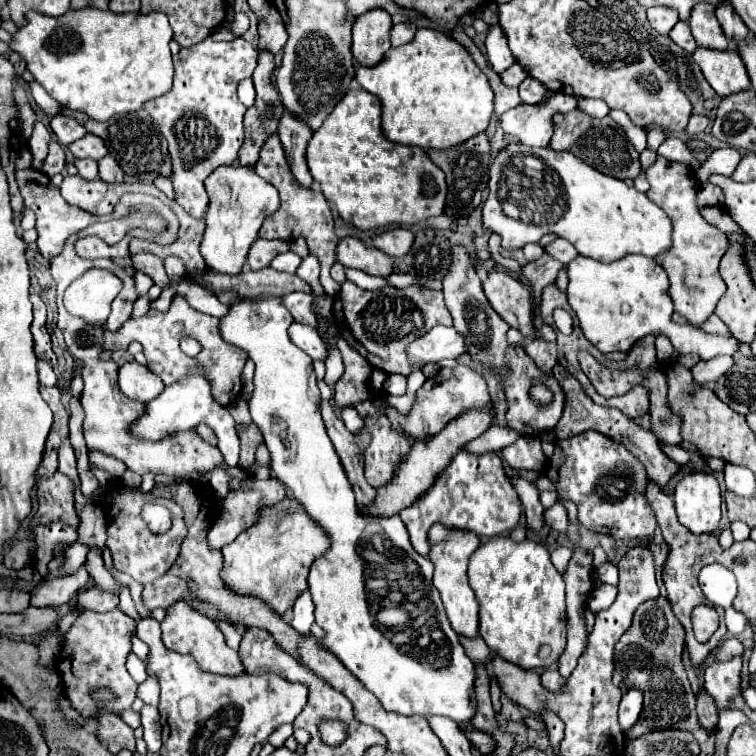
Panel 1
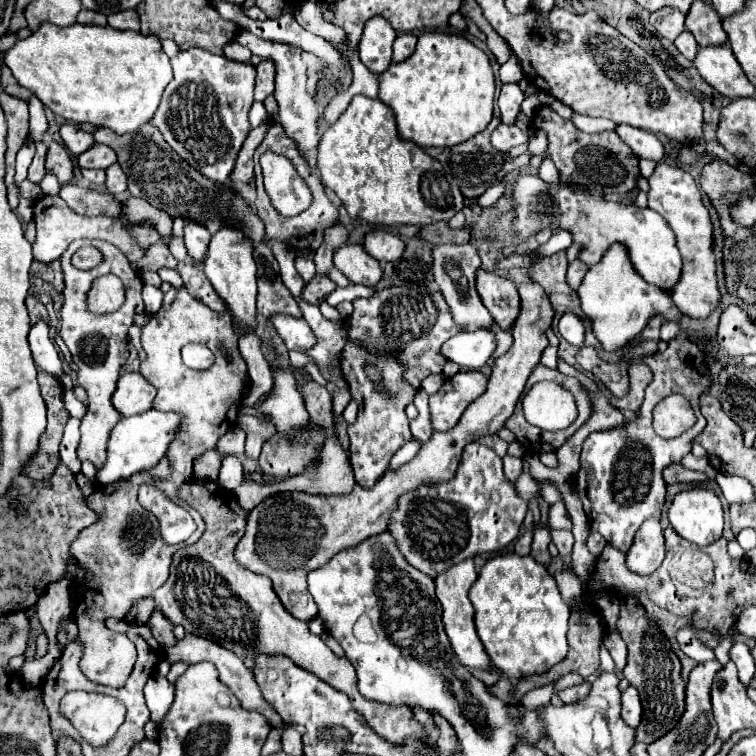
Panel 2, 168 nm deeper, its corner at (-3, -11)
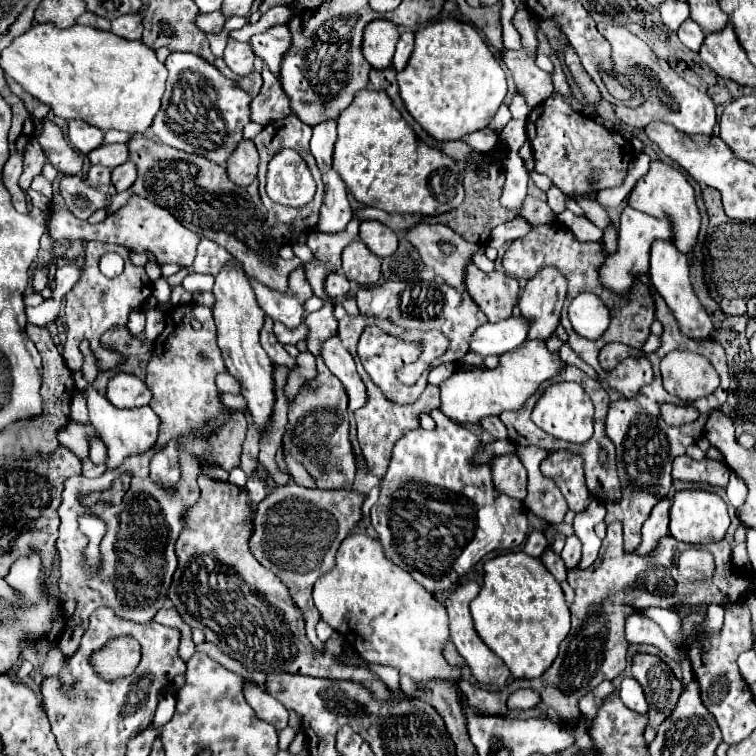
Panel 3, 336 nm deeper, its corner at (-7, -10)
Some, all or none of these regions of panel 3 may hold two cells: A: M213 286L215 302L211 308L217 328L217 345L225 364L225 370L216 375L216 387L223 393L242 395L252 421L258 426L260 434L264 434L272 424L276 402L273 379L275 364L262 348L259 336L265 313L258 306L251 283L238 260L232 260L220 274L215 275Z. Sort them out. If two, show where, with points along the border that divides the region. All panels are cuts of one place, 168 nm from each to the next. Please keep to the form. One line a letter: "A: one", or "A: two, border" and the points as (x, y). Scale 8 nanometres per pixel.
A: two, border (226, 369), (239, 384), (240, 393)

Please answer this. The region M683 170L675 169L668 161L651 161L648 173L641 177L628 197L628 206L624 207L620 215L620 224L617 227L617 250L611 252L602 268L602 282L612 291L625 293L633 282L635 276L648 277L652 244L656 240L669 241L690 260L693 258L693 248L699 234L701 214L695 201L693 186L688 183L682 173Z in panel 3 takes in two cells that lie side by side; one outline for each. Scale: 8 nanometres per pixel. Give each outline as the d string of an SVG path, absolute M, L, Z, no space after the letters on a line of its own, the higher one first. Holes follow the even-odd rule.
M651 161L648 173L641 177L630 192L628 206L650 214L650 216L658 218L666 216L670 219L674 230L676 248L687 254L687 258L691 260L693 258L692 249L695 247L701 227L701 214L696 205L693 186L688 183L682 172L683 170L675 169L668 161Z
M624 207L617 227L617 250L611 252L602 268L602 282L612 291L625 293L635 276L648 277L652 244L656 240L665 240L674 244L675 235L672 223L666 216L658 218L633 209Z

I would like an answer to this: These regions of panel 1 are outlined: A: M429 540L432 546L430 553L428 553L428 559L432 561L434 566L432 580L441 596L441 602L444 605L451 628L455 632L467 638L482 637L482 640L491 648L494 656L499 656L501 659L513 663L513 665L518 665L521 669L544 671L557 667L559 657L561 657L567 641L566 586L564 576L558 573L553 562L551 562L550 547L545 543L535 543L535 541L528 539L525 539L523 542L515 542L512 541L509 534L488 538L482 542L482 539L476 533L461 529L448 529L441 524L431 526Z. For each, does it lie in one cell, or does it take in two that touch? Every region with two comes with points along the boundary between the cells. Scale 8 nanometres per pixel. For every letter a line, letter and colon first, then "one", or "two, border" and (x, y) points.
A: two, border (481, 541), (468, 558), (466, 571), (468, 584), (474, 593), (478, 605), (478, 635)

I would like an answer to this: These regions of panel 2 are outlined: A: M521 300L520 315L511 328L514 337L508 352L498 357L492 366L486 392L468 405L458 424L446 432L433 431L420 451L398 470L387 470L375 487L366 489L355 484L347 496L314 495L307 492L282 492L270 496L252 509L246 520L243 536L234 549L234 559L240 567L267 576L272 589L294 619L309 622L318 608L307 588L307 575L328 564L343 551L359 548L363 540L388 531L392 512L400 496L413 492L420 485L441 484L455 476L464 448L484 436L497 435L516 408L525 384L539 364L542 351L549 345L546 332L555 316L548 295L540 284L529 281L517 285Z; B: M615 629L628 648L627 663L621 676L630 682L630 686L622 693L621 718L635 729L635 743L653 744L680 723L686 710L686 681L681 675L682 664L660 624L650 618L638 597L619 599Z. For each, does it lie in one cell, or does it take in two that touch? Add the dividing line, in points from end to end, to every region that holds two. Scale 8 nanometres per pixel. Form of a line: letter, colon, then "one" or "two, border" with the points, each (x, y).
A: one
B: two, border (630, 685), (638, 692), (642, 707), (639, 724), (634, 728)

